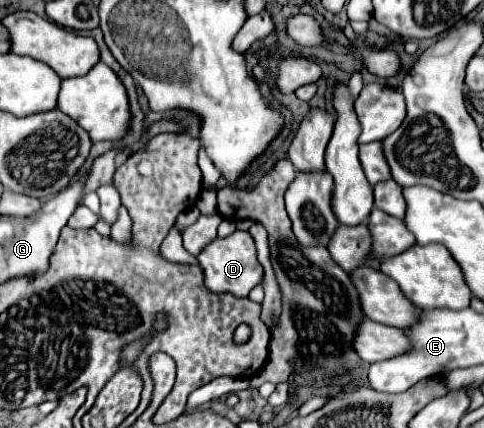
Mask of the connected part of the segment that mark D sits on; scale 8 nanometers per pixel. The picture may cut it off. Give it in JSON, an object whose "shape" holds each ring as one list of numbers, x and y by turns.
{"shape":[[235,230,227,238,211,240,211,244,203,246,203,250,197,254,197,260,203,270,203,280,205,280,207,290,211,290,215,294,229,292,235,298,245,298,249,294,249,290,255,284,259,284,259,280,263,276,263,268,257,262,255,242,249,232,241,232,241,230]]}

